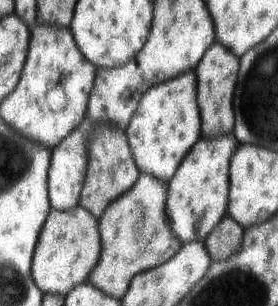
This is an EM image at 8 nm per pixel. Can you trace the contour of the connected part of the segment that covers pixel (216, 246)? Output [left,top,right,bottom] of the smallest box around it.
[204,216,245,263]

